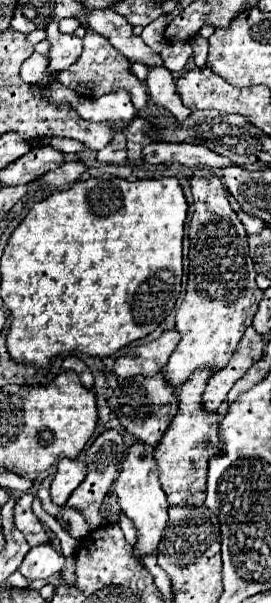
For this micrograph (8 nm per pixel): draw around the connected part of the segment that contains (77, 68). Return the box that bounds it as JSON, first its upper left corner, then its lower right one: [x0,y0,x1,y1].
[56,29,148,111]

